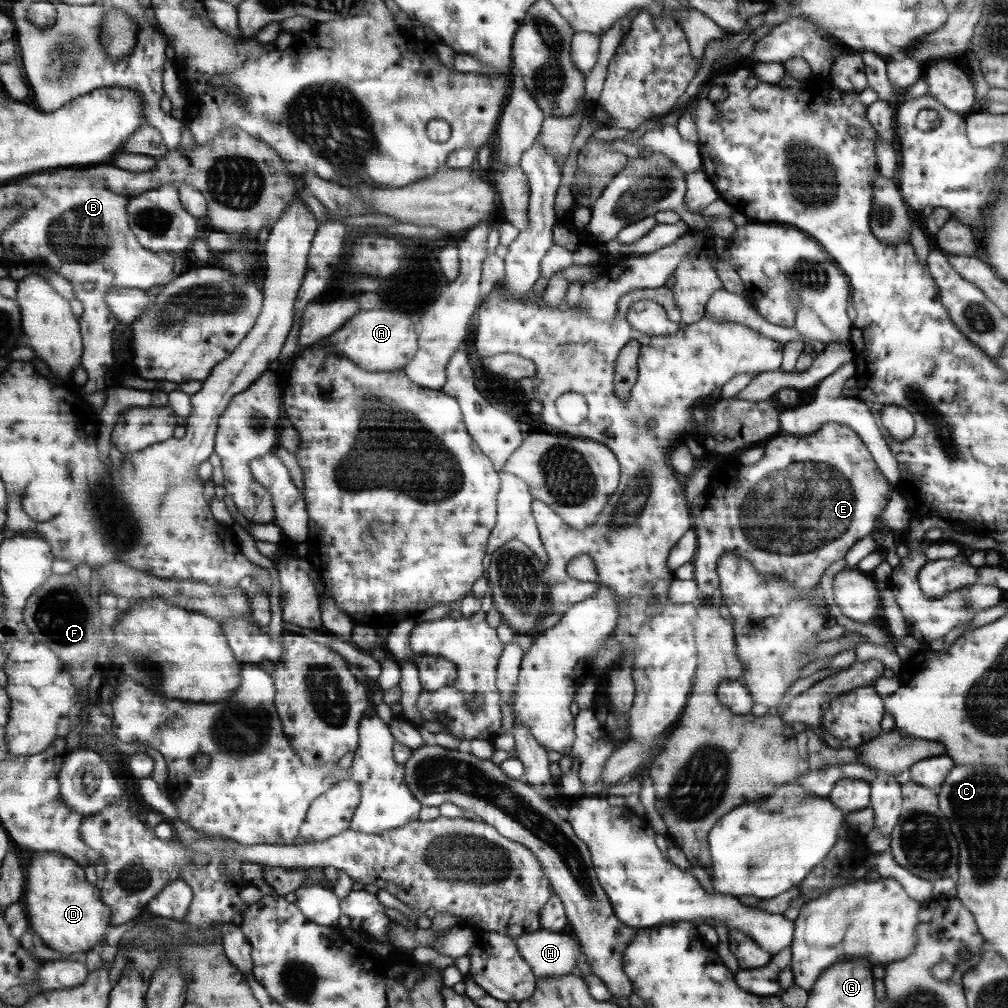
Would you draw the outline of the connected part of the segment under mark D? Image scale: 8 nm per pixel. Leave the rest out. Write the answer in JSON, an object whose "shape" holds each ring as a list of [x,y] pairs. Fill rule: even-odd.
{"shape":[[[45,852],[37,858],[28,854],[26,876],[29,882],[23,900],[29,904],[31,924],[45,944],[61,952],[63,959],[84,957],[87,952],[98,951],[97,946],[105,940],[107,928],[112,926],[112,908],[106,905],[102,890],[85,878],[85,868],[57,852]]]}

